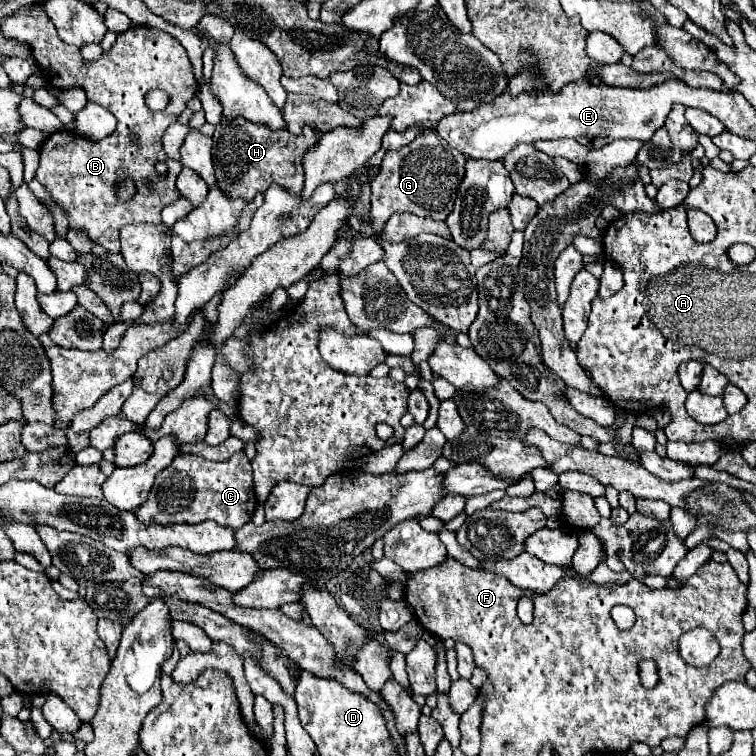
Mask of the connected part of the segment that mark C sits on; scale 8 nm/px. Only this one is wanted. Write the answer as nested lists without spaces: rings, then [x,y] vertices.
[[[243,451],[221,463],[191,453],[179,453],[175,461],[157,475],[149,499],[135,513],[143,523],[193,525],[211,519],[237,530],[251,519],[255,505],[257,499],[253,493],[251,463]]]

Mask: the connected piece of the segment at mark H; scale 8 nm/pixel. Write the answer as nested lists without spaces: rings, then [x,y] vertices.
[[[221,119],[221,123],[215,127],[215,147],[213,147],[213,159],[215,159],[215,175],[219,189],[227,191],[227,195],[241,197],[245,201],[251,201],[257,193],[265,193],[271,183],[277,183],[291,193],[301,193],[303,189],[303,167],[301,157],[303,153],[317,143],[317,133],[311,127],[303,129],[305,135],[297,137],[289,131],[271,131],[263,125],[255,125],[247,119]]]

